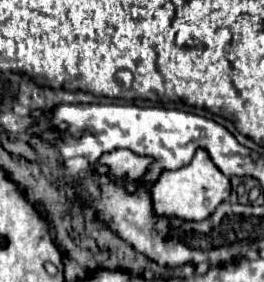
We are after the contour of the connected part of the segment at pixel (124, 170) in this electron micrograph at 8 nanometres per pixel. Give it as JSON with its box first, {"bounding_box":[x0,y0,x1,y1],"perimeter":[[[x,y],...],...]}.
{"bounding_box":[99,150,151,180],"perimeter":[[[113,150],[105,156],[101,156],[101,160],[99,160],[99,164],[105,164],[109,168],[109,174],[119,174],[125,180],[141,178],[149,162],[151,162],[149,158],[137,156],[129,150]]]}

